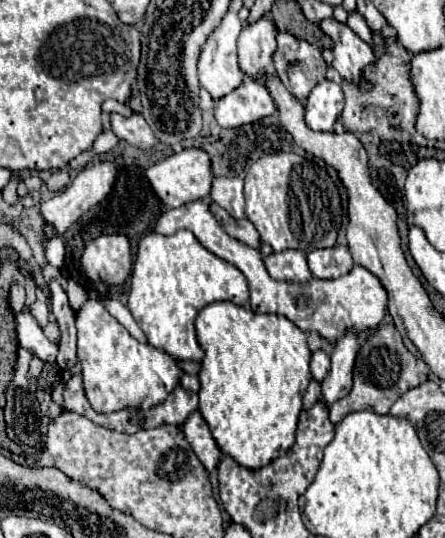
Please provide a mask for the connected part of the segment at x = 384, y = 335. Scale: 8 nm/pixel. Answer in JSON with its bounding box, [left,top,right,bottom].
[329,325,429,423]

